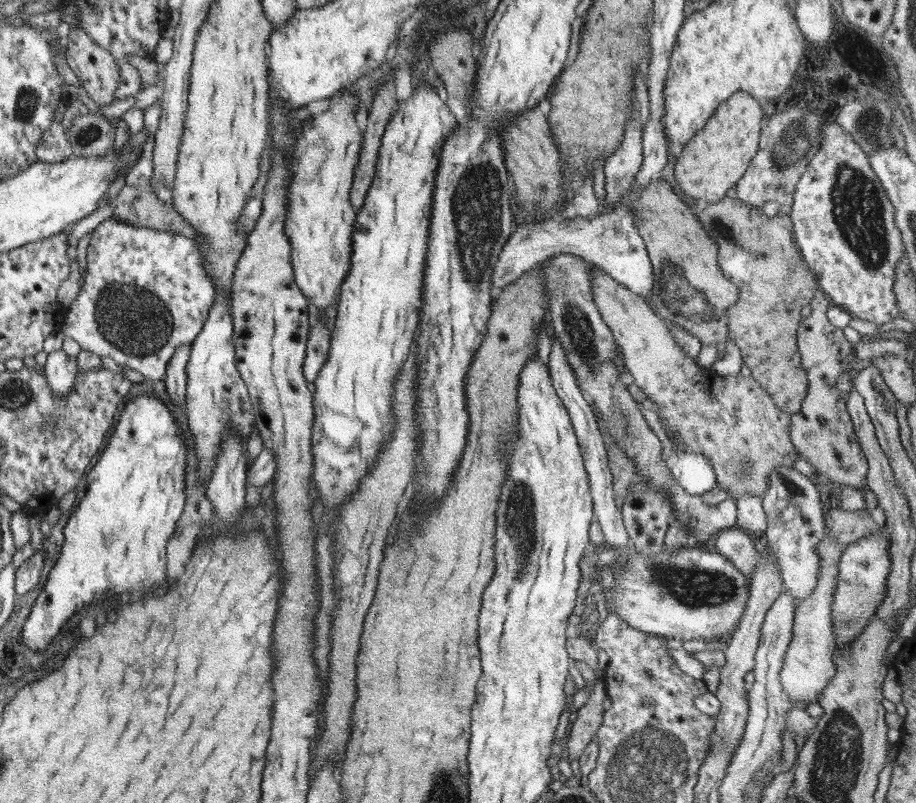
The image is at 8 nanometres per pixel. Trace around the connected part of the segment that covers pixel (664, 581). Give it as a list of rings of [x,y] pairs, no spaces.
[[[628,544],[627,550],[621,550],[618,569],[612,569],[609,564],[602,567],[601,565],[602,563],[599,563],[596,566],[599,567],[596,582],[603,586],[607,613],[615,613],[635,630],[659,635],[661,638],[682,641],[702,638],[705,643],[715,642],[723,637],[729,640],[743,616],[749,582],[746,582],[746,578],[727,559],[696,545],[690,544],[687,548],[673,552],[662,550],[657,552],[657,555],[643,556],[637,554],[635,548]]]

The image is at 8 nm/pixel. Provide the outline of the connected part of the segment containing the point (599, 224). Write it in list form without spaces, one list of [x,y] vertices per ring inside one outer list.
[[[621,203],[611,213],[599,213],[590,219],[578,215],[567,219],[559,217],[521,223],[511,227],[509,238],[499,251],[497,263],[493,265],[490,286],[492,296],[497,296],[503,287],[555,254],[577,256],[589,264],[599,266],[606,275],[644,300],[648,300],[648,296],[652,294],[654,276],[646,248],[634,227],[632,212],[626,204]]]

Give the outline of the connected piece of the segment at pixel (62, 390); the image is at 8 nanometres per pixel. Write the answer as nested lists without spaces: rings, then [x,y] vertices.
[[[61,349],[47,353],[42,372],[52,392],[56,396],[66,396],[74,386],[78,373],[75,357],[68,357]]]

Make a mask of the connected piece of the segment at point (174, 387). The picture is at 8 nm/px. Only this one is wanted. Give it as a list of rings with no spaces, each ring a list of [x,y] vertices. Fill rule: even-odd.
[[[180,344],[166,367],[163,382],[169,404],[182,404],[186,389],[185,363],[190,351],[189,344]]]

